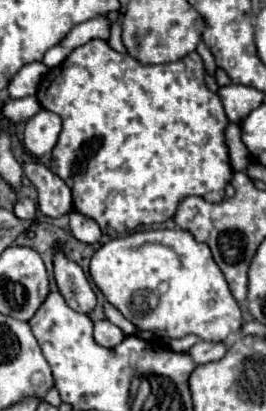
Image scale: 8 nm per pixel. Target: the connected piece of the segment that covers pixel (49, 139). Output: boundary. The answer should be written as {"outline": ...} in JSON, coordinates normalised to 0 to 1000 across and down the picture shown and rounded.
{"outline":[[[158,265],[120,290],[105,290],[90,314],[90,358],[124,382],[188,372],[218,343],[233,294],[211,275]]]}

